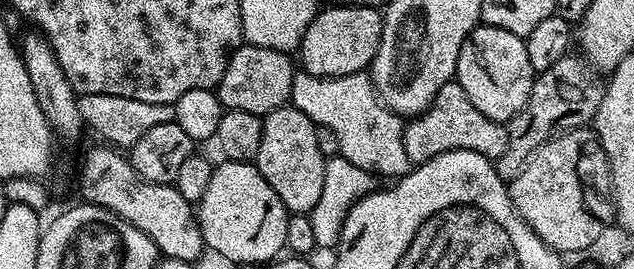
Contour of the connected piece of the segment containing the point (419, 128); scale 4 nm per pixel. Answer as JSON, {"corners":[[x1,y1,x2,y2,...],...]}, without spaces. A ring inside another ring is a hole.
{"corners":[[450,81,441,86,439,93,435,93,426,111,405,123,403,149,407,149,407,157,413,165,426,163,448,151,474,151,496,161,507,153,508,140,508,126,479,113,479,109,471,105,471,97,463,93,456,81]]}

